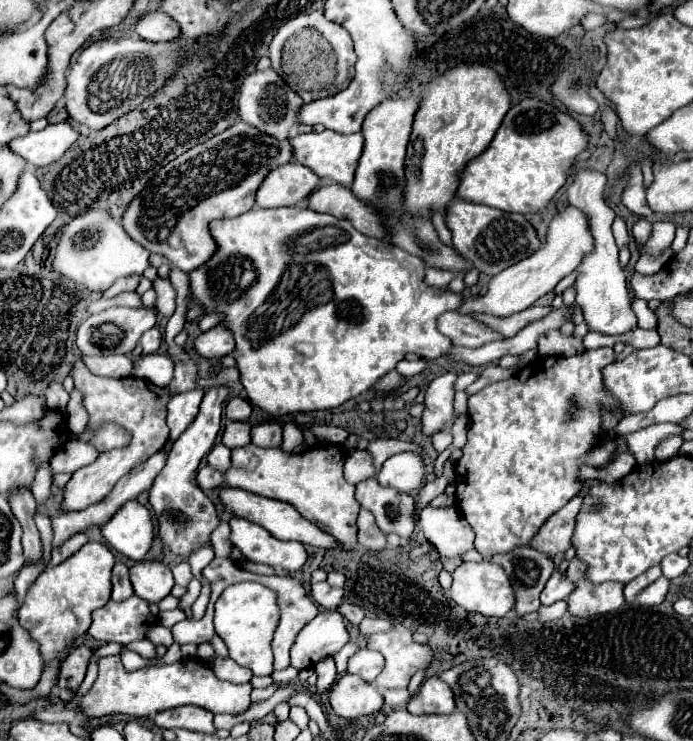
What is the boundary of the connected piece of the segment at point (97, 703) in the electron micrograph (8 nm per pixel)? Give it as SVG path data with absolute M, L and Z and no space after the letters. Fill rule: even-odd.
M120 655L102 657L98 661L98 679L86 695L74 695L66 707L76 707L84 717L104 717L104 715L128 715L134 719L152 717L164 709L174 709L180 705L198 705L212 713L242 713L250 705L252 685L234 685L230 681L218 679L210 665L202 659L180 659L172 665L152 665L136 671L126 671Z

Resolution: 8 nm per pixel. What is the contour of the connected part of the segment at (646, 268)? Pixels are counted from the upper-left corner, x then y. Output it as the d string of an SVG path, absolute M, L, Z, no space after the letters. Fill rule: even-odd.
M666 249L664 255L658 257L658 259L648 259L648 255L646 255L646 257L640 257L640 261L634 265L634 269L636 269L638 273L642 273L642 275L652 275L652 273L660 271L672 257L674 257L672 249Z

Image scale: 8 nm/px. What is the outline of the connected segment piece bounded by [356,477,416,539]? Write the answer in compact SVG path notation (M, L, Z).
M376 477L360 481L356 485L358 503L372 511L376 517L376 525L388 535L396 533L408 539L416 527L412 521L414 497L408 493L394 491L390 487L382 487Z

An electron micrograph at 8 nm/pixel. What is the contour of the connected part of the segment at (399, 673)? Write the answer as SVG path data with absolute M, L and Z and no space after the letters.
M394 623L390 631L370 635L366 647L380 651L386 659L382 673L376 677L376 685L382 689L408 687L410 677L418 669L428 667L434 659L432 649L428 645L416 643L412 633L398 623Z

